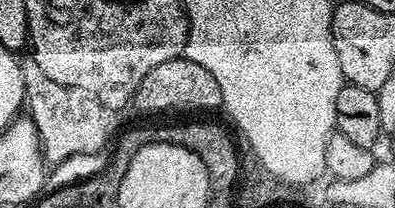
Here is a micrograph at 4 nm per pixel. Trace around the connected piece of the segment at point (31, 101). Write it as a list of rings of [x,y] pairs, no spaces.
[[[30,56],[21,59],[21,68],[26,110],[39,133],[45,161],[55,166],[70,156],[101,153],[112,134],[114,136],[119,131],[119,111],[106,108],[100,100],[82,88],[69,88],[55,83]]]

